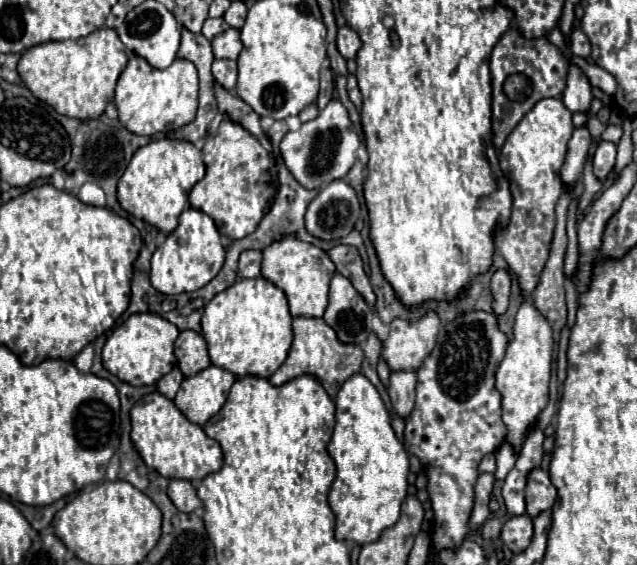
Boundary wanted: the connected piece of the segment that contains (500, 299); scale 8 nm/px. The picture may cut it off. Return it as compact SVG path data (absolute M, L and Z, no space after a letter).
M497 269L491 277L491 293L493 293L493 311L497 315L507 311L511 289L511 275L507 269Z

